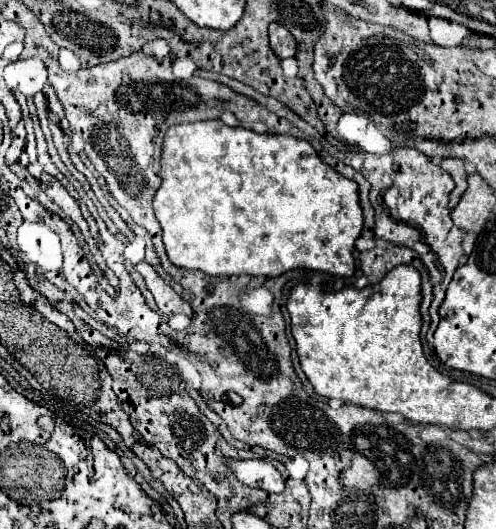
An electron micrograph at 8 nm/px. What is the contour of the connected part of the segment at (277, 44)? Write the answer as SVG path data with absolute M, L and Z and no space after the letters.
M273 22L269 26L269 46L281 60L289 58L289 56L295 56L295 38L293 38L293 34L277 22Z

